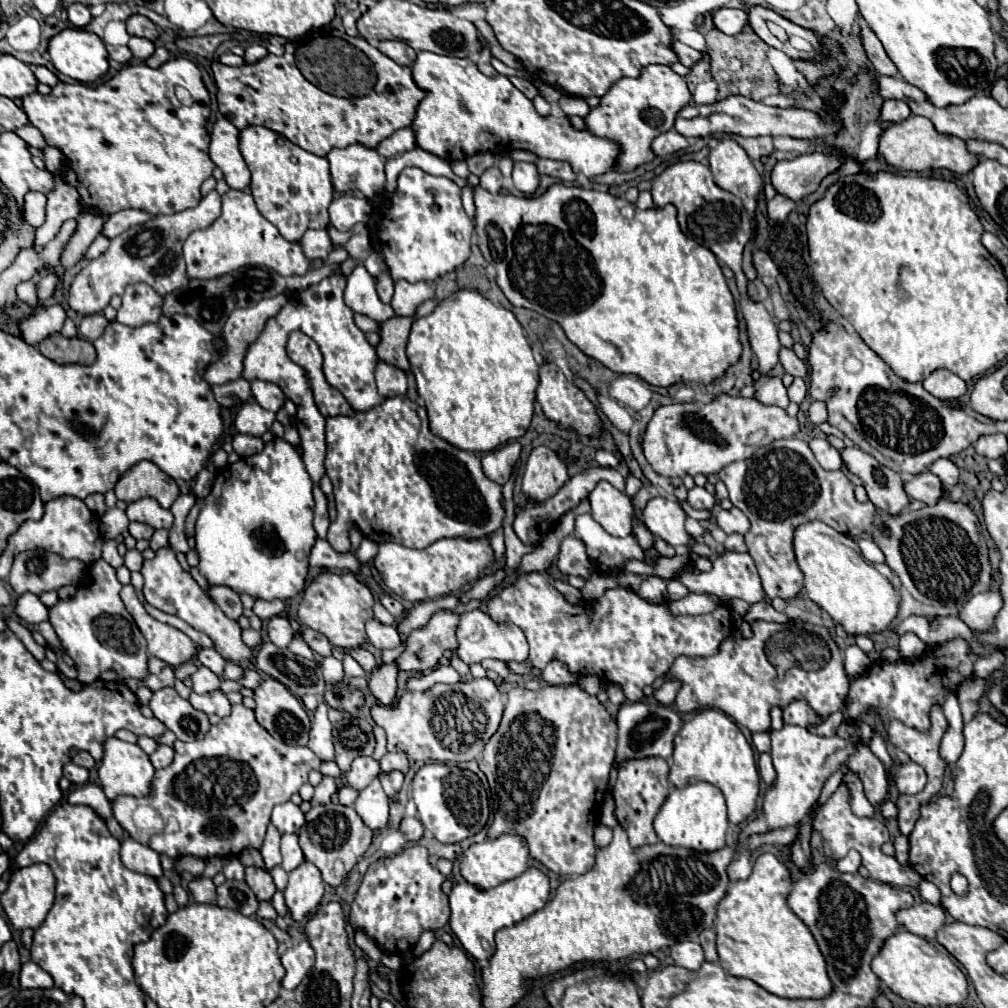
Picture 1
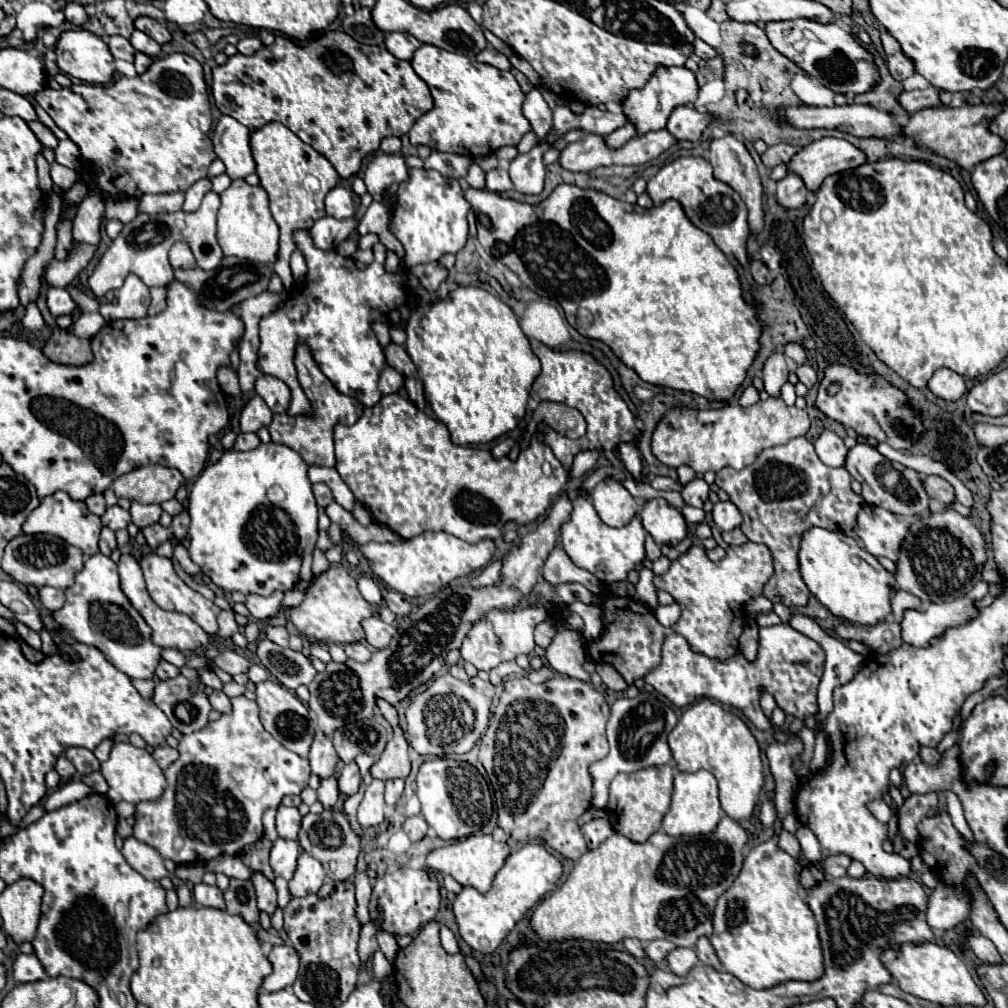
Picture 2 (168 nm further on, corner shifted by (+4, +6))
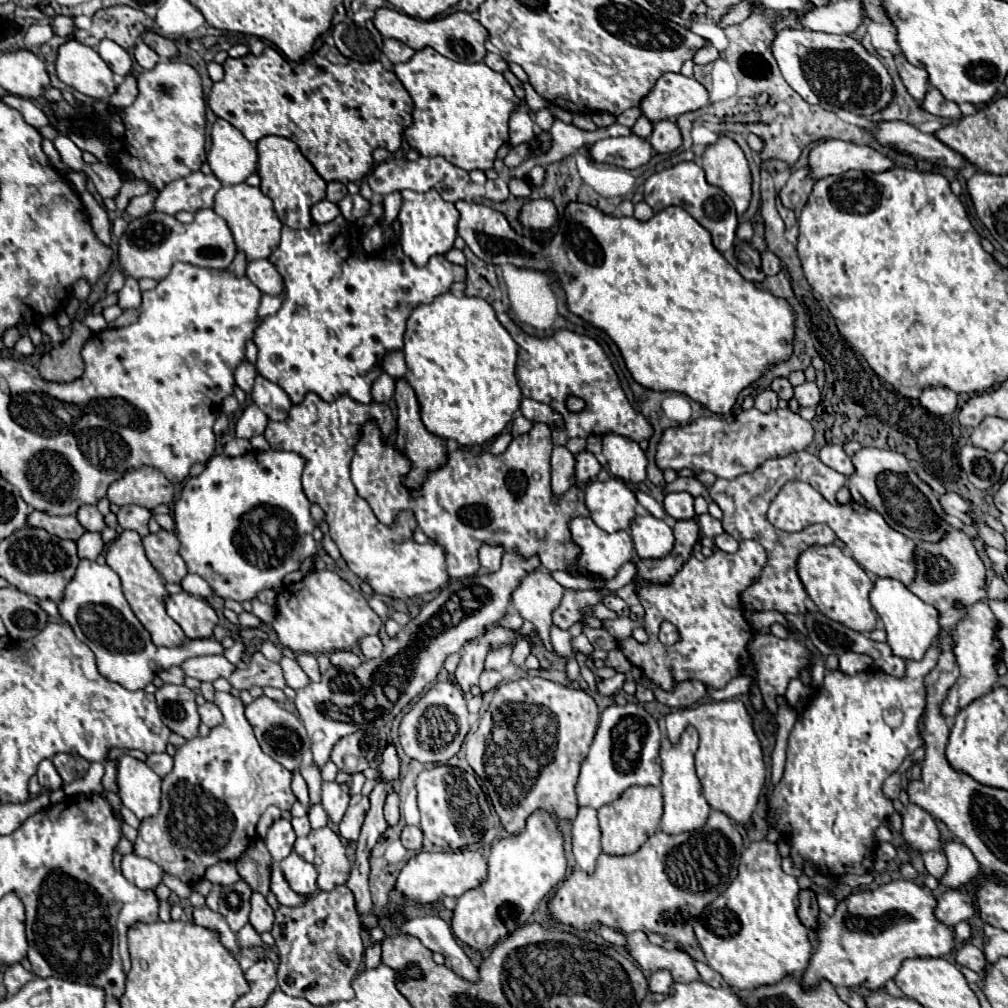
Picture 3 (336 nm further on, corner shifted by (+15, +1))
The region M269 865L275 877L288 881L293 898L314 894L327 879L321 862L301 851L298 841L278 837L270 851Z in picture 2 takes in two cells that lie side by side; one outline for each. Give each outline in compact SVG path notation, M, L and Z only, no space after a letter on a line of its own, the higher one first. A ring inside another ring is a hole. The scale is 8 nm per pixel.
M278 837L270 851L269 865L275 877L282 877L286 881L291 881L295 869L296 860L301 853L298 841L285 840Z
M301 851L296 860L296 869L291 881L288 881L290 894L293 898L303 898L319 891L326 881L326 873L317 858Z

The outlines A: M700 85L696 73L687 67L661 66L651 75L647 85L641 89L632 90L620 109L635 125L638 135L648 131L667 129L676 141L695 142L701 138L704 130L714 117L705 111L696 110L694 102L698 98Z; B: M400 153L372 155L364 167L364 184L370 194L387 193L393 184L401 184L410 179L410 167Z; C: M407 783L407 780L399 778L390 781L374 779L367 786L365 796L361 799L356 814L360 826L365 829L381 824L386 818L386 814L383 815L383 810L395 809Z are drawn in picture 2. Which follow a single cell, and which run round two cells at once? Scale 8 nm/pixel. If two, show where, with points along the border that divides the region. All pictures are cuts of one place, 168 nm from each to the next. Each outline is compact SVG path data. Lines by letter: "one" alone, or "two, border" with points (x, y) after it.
A: two, border (693, 105), (679, 105), (668, 116), (665, 124), (666, 128)
B: one
C: two, border (386, 781), (383, 801), (388, 808)

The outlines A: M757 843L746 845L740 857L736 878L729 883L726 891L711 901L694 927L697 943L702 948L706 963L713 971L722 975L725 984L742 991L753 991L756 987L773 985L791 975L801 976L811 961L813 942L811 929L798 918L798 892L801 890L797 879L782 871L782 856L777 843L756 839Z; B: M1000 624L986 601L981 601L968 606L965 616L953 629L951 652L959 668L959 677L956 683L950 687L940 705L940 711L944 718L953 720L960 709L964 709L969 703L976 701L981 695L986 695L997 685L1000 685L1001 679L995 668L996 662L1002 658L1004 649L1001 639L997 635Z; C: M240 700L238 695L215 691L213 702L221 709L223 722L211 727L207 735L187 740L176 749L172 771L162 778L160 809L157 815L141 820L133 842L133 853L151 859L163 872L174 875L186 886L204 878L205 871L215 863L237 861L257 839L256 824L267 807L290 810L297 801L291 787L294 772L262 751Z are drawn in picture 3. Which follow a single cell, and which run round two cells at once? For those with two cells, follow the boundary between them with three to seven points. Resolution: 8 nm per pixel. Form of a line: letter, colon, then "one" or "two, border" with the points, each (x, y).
A: one
B: one
C: one

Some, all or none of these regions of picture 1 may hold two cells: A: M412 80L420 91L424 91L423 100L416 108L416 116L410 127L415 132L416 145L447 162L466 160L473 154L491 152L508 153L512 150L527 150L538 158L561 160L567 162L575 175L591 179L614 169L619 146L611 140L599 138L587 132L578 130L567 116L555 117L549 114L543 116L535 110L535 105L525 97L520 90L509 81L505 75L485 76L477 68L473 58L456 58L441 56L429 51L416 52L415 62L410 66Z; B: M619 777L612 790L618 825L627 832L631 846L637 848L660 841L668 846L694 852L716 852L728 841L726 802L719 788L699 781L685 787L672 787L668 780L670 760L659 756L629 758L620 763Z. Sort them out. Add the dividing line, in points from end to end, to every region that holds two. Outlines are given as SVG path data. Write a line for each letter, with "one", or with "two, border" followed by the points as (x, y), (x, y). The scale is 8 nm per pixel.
A: one
B: two, border (672, 787), (656, 811), (652, 822), (652, 828), (658, 840)

